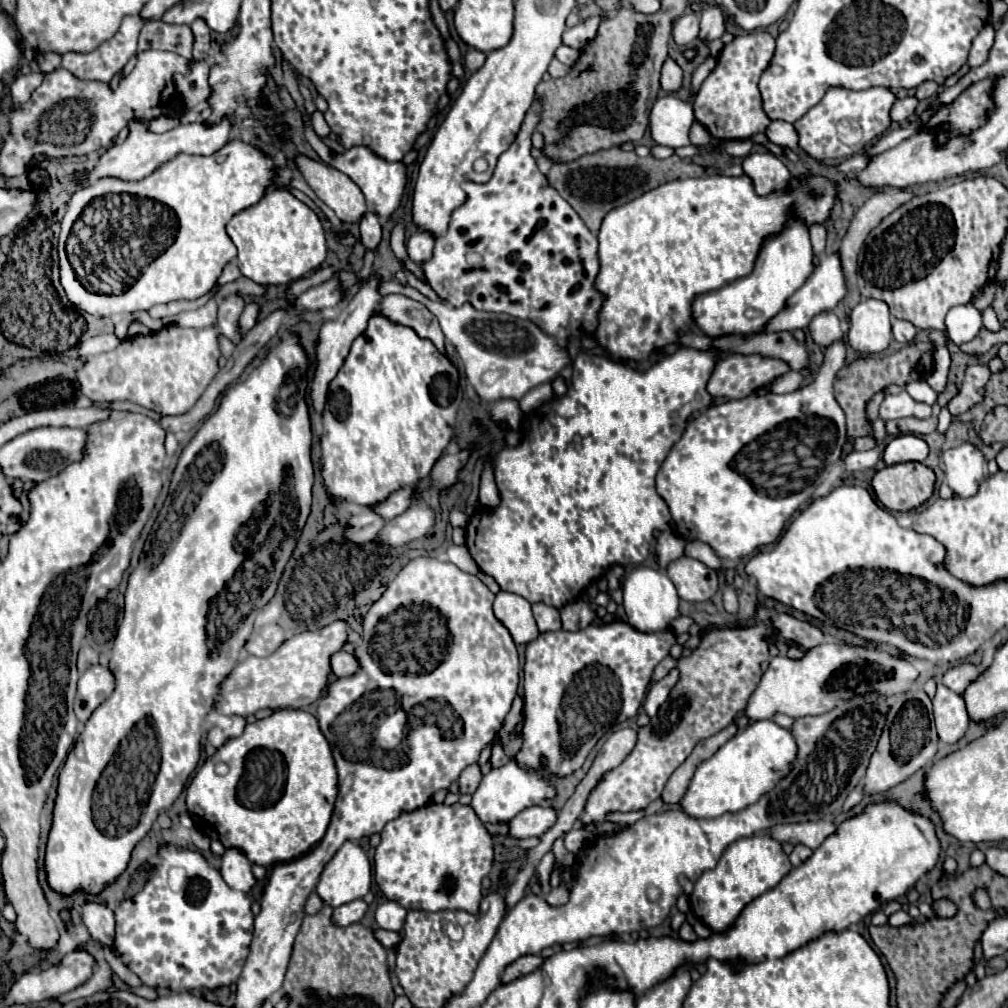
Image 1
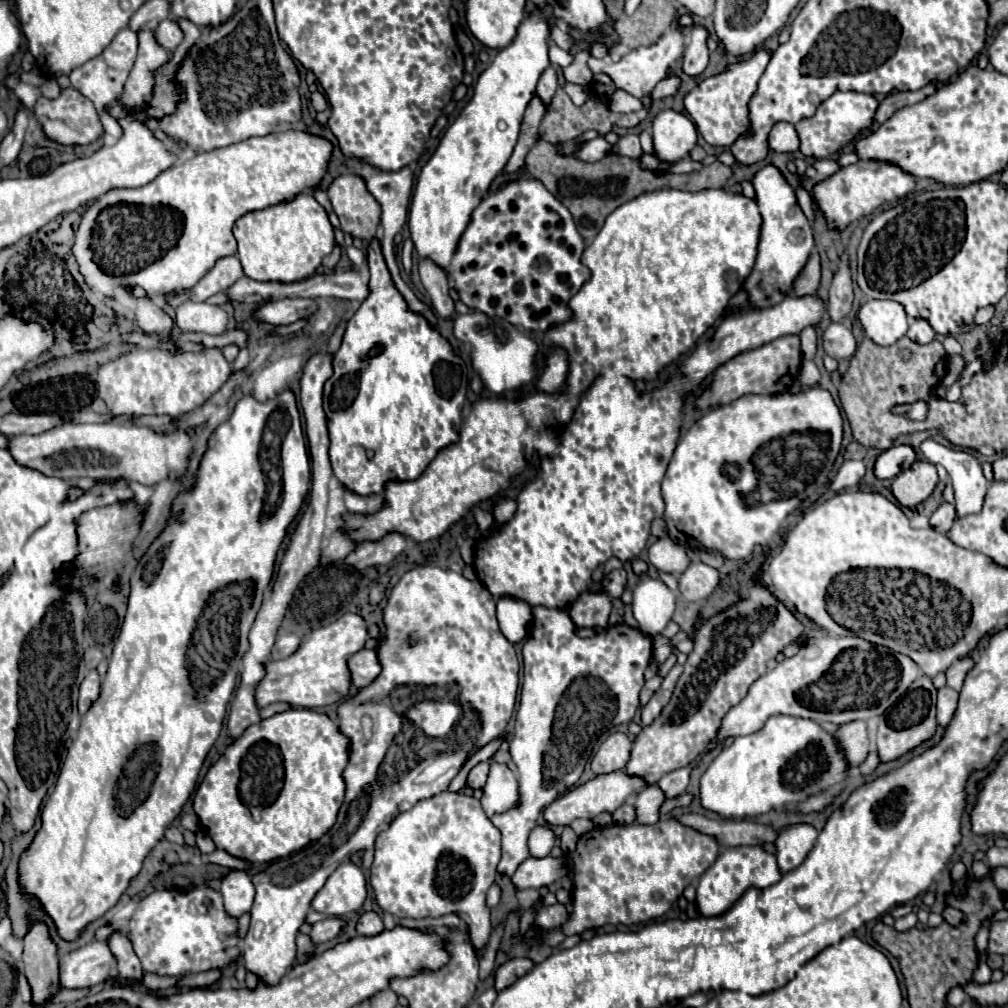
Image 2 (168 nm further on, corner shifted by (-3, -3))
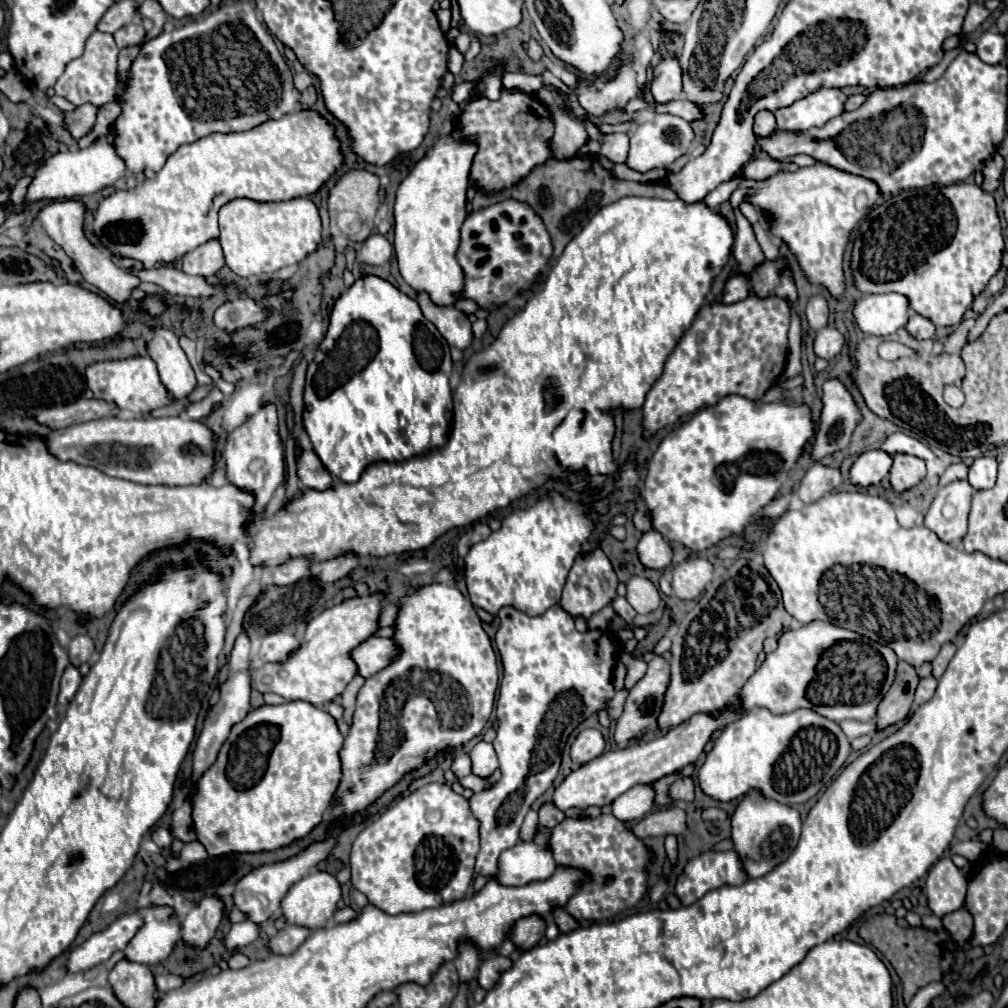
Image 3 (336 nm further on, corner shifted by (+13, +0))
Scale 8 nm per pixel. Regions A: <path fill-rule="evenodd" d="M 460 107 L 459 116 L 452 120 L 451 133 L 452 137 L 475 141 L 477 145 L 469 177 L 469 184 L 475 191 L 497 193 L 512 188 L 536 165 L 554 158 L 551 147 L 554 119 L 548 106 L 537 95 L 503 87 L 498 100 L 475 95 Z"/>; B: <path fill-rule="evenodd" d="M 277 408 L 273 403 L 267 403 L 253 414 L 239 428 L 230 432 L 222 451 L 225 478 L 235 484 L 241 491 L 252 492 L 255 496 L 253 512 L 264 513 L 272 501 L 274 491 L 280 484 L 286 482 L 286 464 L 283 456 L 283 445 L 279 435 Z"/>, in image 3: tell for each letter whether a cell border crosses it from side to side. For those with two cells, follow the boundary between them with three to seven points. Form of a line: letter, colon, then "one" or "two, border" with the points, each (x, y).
A: one
B: one

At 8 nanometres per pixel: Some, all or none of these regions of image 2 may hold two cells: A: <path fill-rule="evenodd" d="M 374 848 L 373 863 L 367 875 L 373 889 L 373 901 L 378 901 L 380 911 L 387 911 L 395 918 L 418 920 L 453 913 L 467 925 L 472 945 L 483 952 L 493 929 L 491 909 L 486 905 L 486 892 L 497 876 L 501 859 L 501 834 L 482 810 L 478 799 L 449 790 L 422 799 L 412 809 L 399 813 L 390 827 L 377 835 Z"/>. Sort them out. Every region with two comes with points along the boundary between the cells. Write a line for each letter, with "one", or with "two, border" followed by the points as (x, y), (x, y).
A: one

